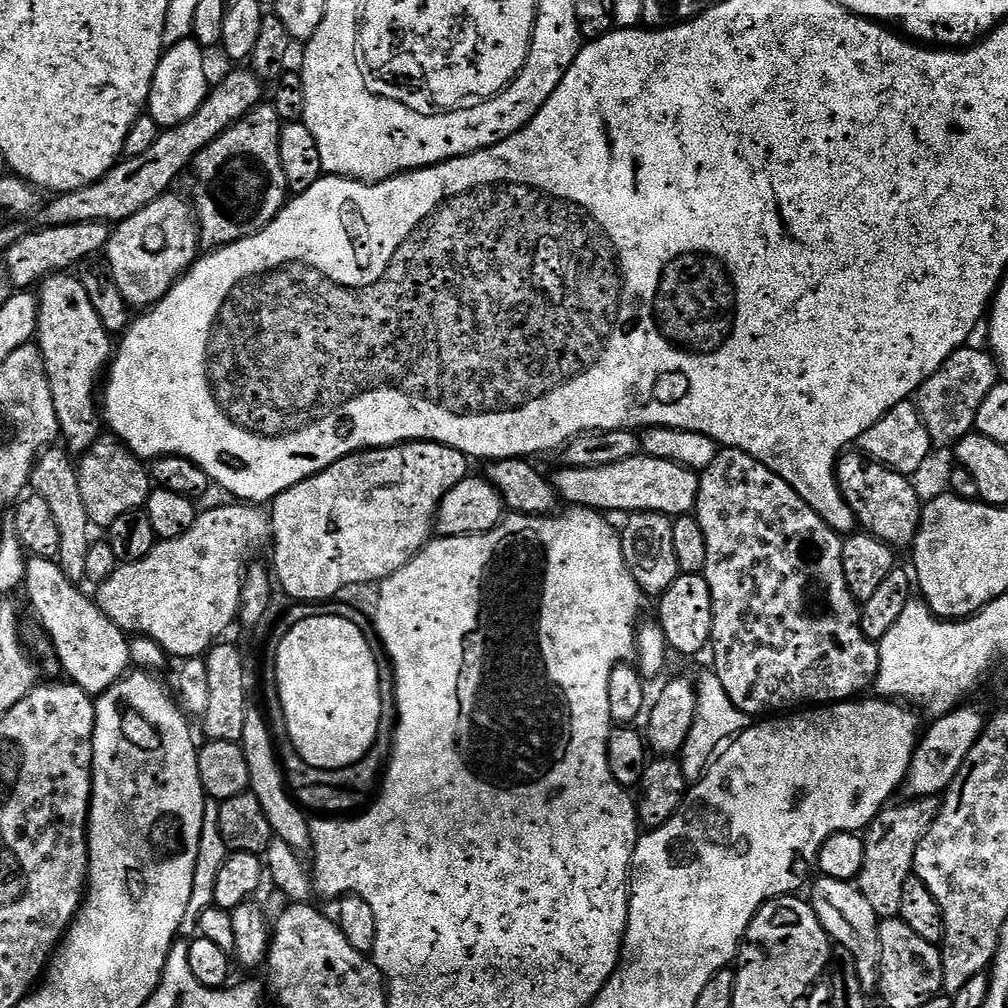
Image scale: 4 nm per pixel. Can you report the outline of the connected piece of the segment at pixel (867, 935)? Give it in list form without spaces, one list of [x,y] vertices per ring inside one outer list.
[[[820,876],[817,884],[811,885],[810,903],[818,922],[827,930],[829,937],[839,947],[850,950],[854,954],[854,962],[858,966],[858,978],[864,991],[872,994],[880,987],[880,922],[874,906],[862,898],[859,888],[851,880],[839,880],[829,876]]]

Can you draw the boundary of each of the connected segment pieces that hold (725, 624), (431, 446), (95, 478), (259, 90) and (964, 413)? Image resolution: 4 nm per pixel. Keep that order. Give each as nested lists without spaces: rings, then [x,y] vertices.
[[[721,447],[716,453],[714,462],[699,473],[700,485],[694,515],[698,526],[702,526],[702,534],[706,534],[706,566],[703,575],[710,586],[712,605],[714,606],[714,626],[712,627],[712,664],[718,682],[726,686],[726,694],[730,694],[730,702],[738,710],[742,710],[749,718],[764,718],[769,714],[788,714],[805,706],[823,706],[839,704],[842,700],[859,697],[867,688],[871,689],[876,683],[878,662],[880,661],[879,647],[873,641],[867,640],[862,634],[860,625],[860,604],[850,594],[846,586],[846,574],[842,574],[841,533],[836,532],[826,522],[822,522],[819,514],[803,500],[802,497],[774,470],[770,470],[762,462],[758,462],[741,448]]]
[[[409,442],[407,444],[393,444],[390,448],[370,448],[362,452],[355,452],[338,462],[334,462],[326,470],[290,486],[282,494],[278,494],[270,504],[270,549],[272,548],[272,564],[274,580],[291,599],[296,602],[321,602],[331,601],[339,597],[342,586],[354,586],[354,582],[366,582],[374,584],[383,582],[388,576],[394,575],[402,566],[406,566],[414,557],[423,550],[434,532],[436,523],[436,511],[442,502],[442,498],[458,482],[462,482],[470,474],[469,457],[463,456],[458,450],[454,450],[445,444],[431,442]]]
[[[111,434],[101,435],[100,439],[86,449],[79,457],[76,473],[78,491],[82,493],[82,503],[86,505],[88,523],[92,526],[101,524],[101,529],[104,530],[118,522],[122,514],[141,511],[154,487],[145,461]]]
[[[251,70],[245,72],[232,72],[220,85],[213,87],[209,91],[208,97],[202,102],[200,109],[186,122],[182,122],[176,128],[166,128],[161,131],[159,138],[146,150],[146,154],[138,154],[138,158],[129,160],[121,159],[113,168],[105,174],[98,182],[94,182],[85,188],[79,188],[73,192],[61,192],[52,198],[52,202],[45,206],[37,207],[34,213],[34,222],[36,228],[49,228],[50,226],[66,226],[67,224],[77,224],[78,222],[98,222],[103,220],[109,226],[115,226],[120,221],[138,214],[150,202],[154,202],[165,192],[173,187],[172,184],[184,172],[184,167],[191,165],[195,161],[196,155],[200,153],[210,142],[214,142],[224,133],[227,128],[237,124],[242,117],[247,116],[257,104],[261,103],[266,96],[266,88],[259,76]]]
[[[965,346],[950,354],[944,365],[934,375],[927,376],[914,394],[915,406],[937,449],[951,449],[975,429],[978,406],[986,402],[986,394],[998,382],[996,357],[983,347],[972,347]]]

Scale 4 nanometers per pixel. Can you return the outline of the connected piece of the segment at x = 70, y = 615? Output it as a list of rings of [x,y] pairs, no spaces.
[[[34,556],[24,565],[22,592],[28,595],[28,600],[32,603],[37,618],[40,619],[39,627],[47,633],[52,642],[52,648],[55,649],[56,657],[60,660],[63,675],[68,675],[65,677],[71,683],[77,684],[89,696],[99,698],[106,690],[110,690],[110,686],[114,686],[123,676],[127,676],[133,667],[130,658],[130,640],[122,629],[114,626],[110,618],[106,618],[106,614],[96,605],[95,599],[89,593],[87,596],[80,587],[77,581],[71,580],[61,570],[56,560]]]

